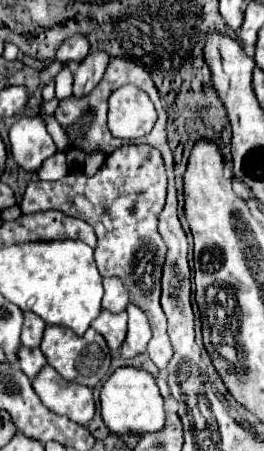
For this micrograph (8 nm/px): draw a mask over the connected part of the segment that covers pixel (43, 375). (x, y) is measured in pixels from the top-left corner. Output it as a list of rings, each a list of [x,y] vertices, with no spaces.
[[[45,365],[31,383],[43,405],[53,413],[67,415],[79,425],[87,425],[93,419],[95,403],[89,387],[63,379],[51,365]]]

